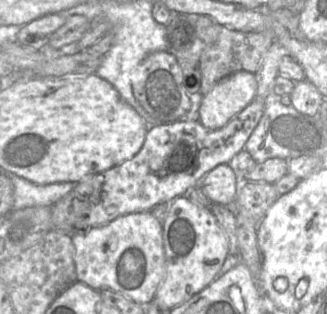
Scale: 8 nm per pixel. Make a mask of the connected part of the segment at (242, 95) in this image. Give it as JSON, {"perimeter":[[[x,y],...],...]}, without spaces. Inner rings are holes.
{"perimeter":[[[237,71],[217,82],[200,101],[199,122],[208,129],[227,124],[256,98],[253,73]]]}

